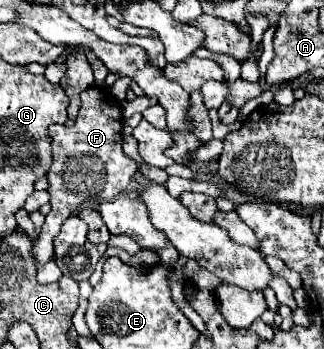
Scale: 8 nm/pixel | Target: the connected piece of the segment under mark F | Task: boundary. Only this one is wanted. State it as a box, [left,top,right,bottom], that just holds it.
[32,87,138,265]

